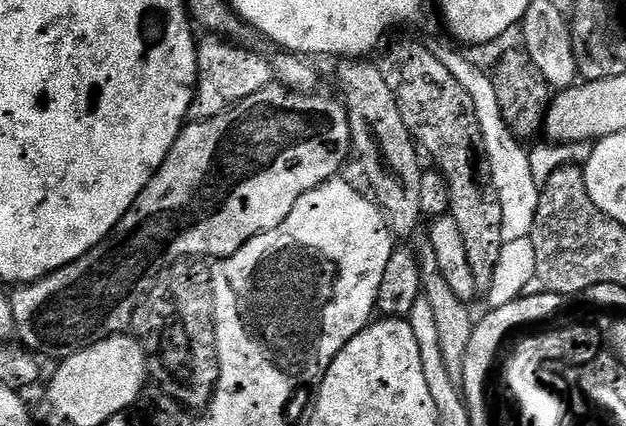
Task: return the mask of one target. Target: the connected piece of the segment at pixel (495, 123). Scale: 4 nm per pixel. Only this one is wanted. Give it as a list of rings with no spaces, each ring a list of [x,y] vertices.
[[[438,40],[430,42],[427,47],[432,56],[438,58],[460,87],[465,88],[473,101],[477,113],[479,130],[483,136],[483,148],[490,164],[491,176],[499,192],[502,204],[502,238],[504,242],[527,238],[532,233],[534,216],[537,215],[540,191],[550,176],[560,167],[569,165],[583,166],[592,155],[592,142],[553,143],[544,141],[536,145],[529,156],[524,152],[525,146],[510,132],[498,106],[498,94],[488,75],[470,59],[461,54],[455,45],[444,44]]]

